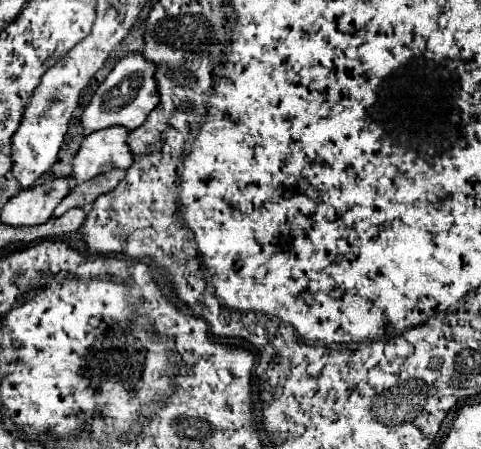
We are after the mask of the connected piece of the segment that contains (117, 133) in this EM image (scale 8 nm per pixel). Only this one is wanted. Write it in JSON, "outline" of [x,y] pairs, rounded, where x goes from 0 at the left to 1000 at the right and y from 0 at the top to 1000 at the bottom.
{"outline":[[[237,278],[229,287],[208,287],[179,301],[166,336],[154,350],[154,403],[175,408],[237,372],[266,376],[283,354],[266,323],[266,301],[270,287],[254,278]]]}

